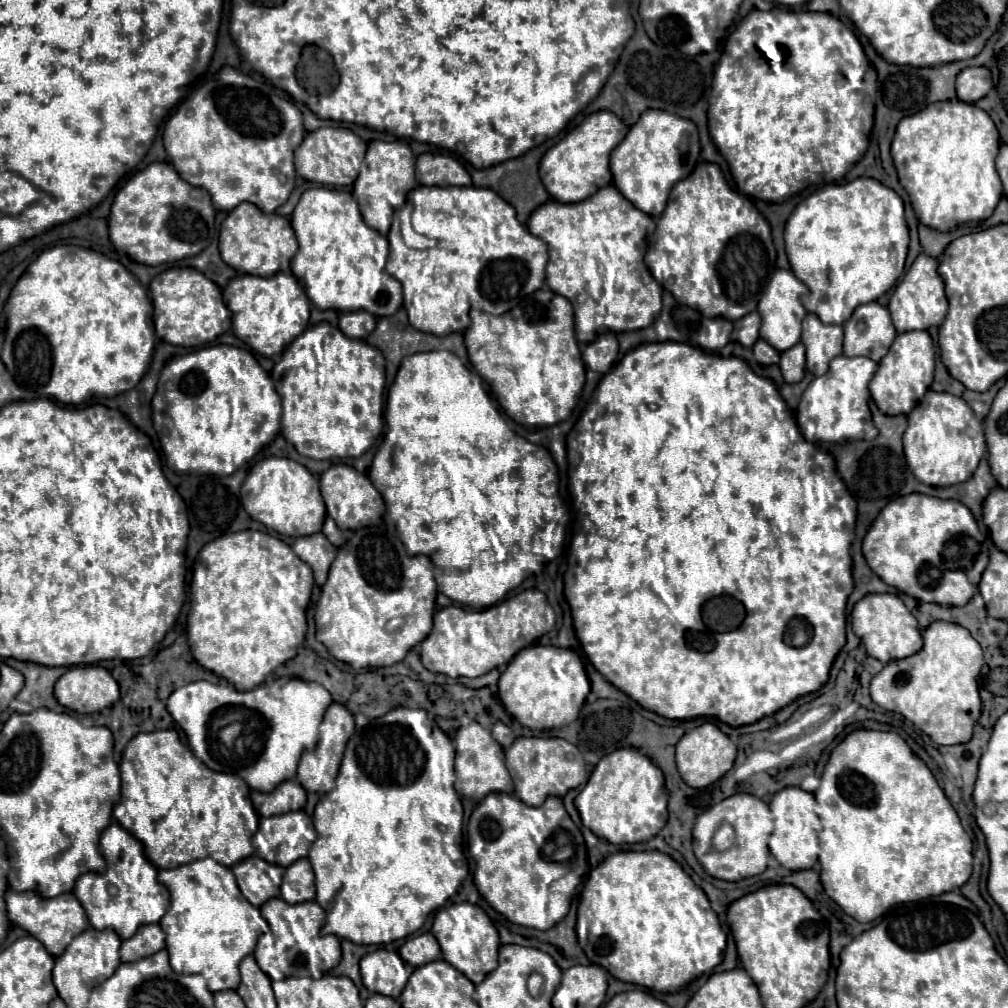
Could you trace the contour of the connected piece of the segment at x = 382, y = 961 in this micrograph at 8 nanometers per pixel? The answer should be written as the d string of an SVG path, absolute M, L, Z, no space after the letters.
M384 948L370 952L360 960L360 974L364 986L370 992L390 998L398 998L398 994L402 994L412 972L414 968L408 962L404 962L396 952Z

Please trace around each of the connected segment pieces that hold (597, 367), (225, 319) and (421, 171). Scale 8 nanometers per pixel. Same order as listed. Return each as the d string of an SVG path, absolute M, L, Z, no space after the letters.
M600 334L594 342L582 348L584 364L600 374L606 374L618 356L618 340L614 334Z
M194 268L164 270L150 282L150 296L154 302L156 334L174 346L204 346L231 329L231 313L223 300L222 290Z
M420 154L416 160L416 178L424 186L470 186L470 174L452 156Z

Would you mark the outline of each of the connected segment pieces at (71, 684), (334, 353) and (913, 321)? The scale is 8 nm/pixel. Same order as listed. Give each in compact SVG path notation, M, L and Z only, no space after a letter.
M74 666L58 678L54 696L64 708L90 714L119 700L120 688L102 666Z
M320 322L310 326L296 338L274 364L272 382L282 398L282 436L302 454L314 460L358 458L382 432L382 400L384 400L384 356L378 348L364 340L348 338L340 328Z
M920 254L906 272L906 276L902 278L902 282L894 288L888 302L888 310L892 314L896 332L928 330L930 326L940 326L940 322L944 320L944 314L948 312L948 298L944 292L944 282L936 268L938 268L936 258L928 254Z

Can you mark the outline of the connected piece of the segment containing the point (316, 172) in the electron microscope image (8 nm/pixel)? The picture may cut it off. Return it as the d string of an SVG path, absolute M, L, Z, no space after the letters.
M326 126L308 132L304 142L294 152L294 166L296 172L310 182L318 182L324 186L350 186L358 176L364 154L366 154L366 142L358 138L352 130Z

